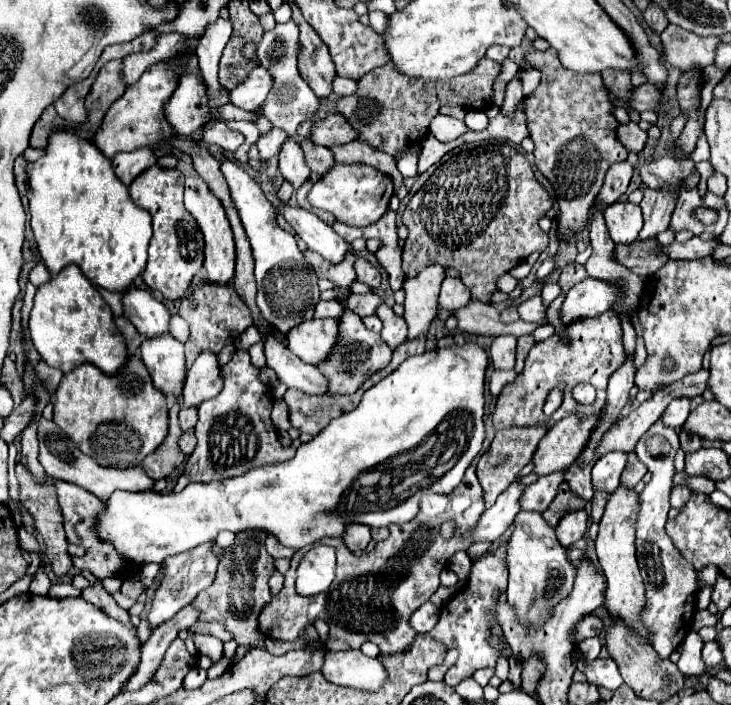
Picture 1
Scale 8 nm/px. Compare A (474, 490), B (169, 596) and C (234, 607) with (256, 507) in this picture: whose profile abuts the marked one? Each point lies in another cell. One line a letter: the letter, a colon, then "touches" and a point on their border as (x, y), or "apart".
A: touches (432, 492)
B: touches (186, 551)
C: touches (253, 530)

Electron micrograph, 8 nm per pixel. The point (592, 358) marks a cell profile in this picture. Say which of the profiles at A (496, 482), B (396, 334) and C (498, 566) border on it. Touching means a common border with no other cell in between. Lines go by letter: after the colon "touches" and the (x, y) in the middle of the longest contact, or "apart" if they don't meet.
A: touches (523, 427)
B: apart
C: apart

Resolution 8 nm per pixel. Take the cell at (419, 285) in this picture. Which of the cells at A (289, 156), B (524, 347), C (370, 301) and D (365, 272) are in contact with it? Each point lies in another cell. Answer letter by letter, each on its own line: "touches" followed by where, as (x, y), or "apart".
A: apart
B: apart
C: apart
D: apart

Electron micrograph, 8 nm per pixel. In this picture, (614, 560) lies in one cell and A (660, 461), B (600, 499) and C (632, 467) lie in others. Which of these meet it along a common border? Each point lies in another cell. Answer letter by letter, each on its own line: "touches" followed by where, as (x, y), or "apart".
A: touches (639, 571)
B: touches (604, 507)
C: touches (626, 486)

